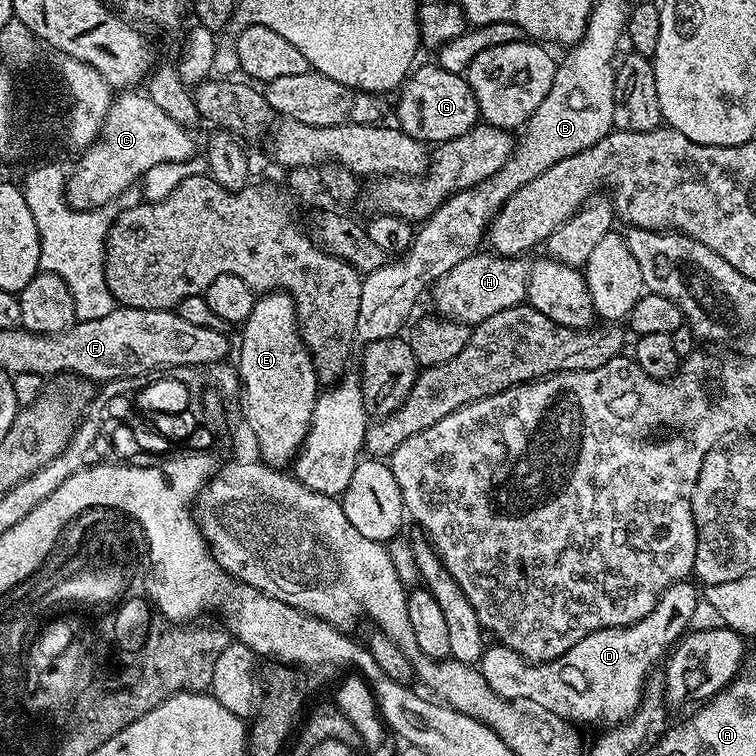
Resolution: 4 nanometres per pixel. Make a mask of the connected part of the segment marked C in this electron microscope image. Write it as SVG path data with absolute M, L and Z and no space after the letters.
M124 90L113 99L110 110L106 114L106 122L102 126L100 136L89 148L83 149L76 169L68 172L66 195L68 205L72 208L103 208L111 205L139 176L155 170L159 164L180 164L188 160L196 152L196 144L192 141L193 133L183 128L170 114L157 106L148 95L140 90Z

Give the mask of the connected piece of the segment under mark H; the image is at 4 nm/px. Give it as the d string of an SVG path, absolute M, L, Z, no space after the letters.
M495 254L480 255L467 256L462 262L458 262L458 266L454 266L454 270L447 272L444 277L432 285L430 297L432 296L432 304L436 307L433 309L444 319L456 320L460 324L475 326L482 323L486 318L490 318L490 314L498 314L498 310L506 310L507 308L513 308L516 304L525 303L528 294L529 261L524 258Z

